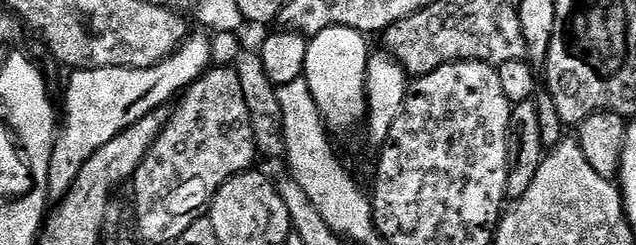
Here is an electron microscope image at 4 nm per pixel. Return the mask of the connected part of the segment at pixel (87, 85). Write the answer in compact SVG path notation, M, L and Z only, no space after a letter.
M191 33L168 59L149 69L106 67L92 71L72 70L71 80L67 83L67 100L63 107L61 103L61 130L55 141L53 157L49 157L49 167L45 170L48 196L55 201L62 199L65 193L69 193L73 181L77 181L77 173L81 173L85 161L89 161L101 145L109 145L117 133L129 129L150 111L170 104L211 66L211 39L207 35Z

